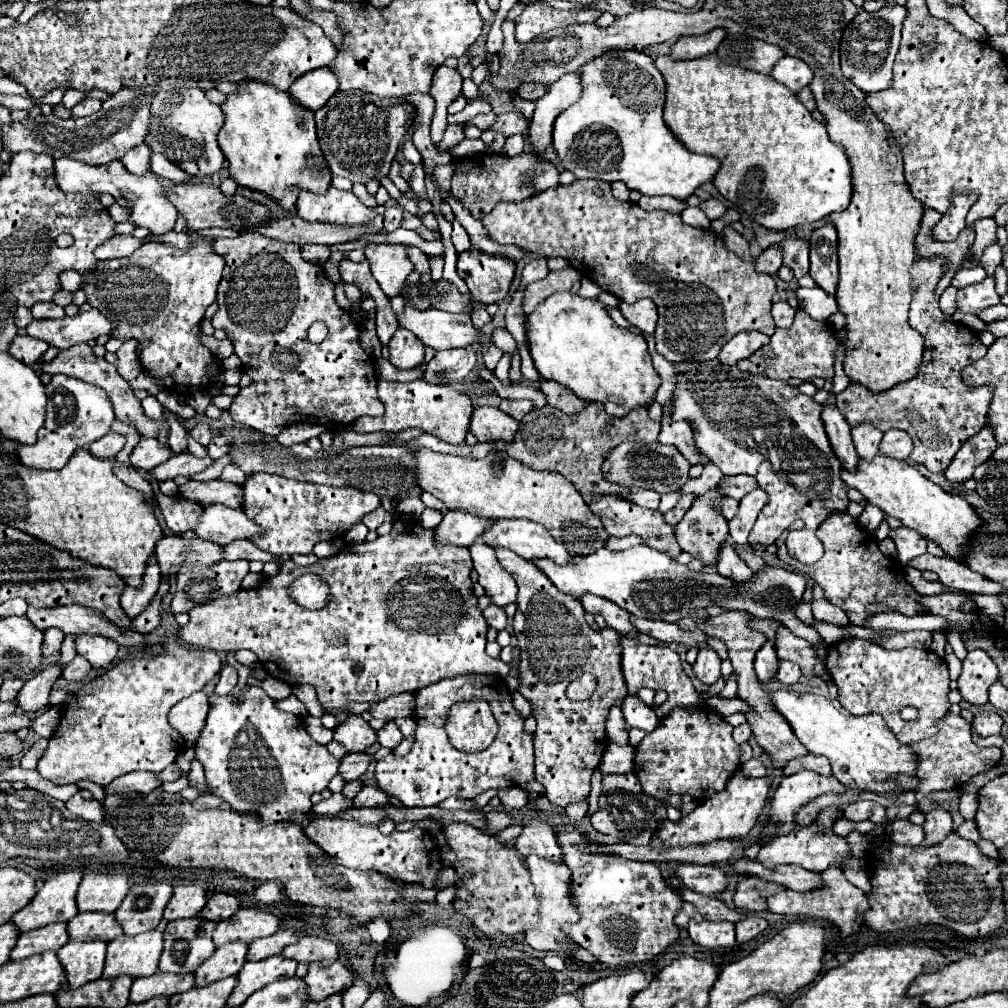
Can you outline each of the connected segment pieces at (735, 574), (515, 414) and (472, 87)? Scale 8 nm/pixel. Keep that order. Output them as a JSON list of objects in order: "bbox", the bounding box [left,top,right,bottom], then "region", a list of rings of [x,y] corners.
[{"bbox":[716,544,756,584],"region":[[[724,544],[716,568],[718,568],[718,572],[720,572],[722,576],[726,576],[726,578],[730,578],[730,580],[734,580],[734,582],[740,582],[740,584],[742,584],[742,582],[750,582],[750,580],[754,580],[754,576],[756,576],[754,570],[750,570],[750,568],[738,558],[738,554],[734,552],[734,548],[732,548],[730,544]]]},{"bbox":[500,400,532,422],"region":[[[502,400],[500,410],[508,416],[512,416],[516,422],[520,422],[524,418],[524,414],[528,414],[532,410],[532,402],[530,400]]]},{"bbox":[462,78,480,102],"region":[[[466,78],[466,80],[464,80],[462,94],[464,94],[464,98],[466,98],[468,102],[474,102],[474,100],[478,100],[478,98],[480,98],[480,90],[478,90],[478,86],[476,86],[470,78]]]}]

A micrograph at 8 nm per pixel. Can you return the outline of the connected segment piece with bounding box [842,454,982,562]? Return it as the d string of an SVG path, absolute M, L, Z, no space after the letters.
M876 454L872 462L860 460L854 474L842 470L842 478L850 488L860 490L868 504L878 506L886 516L898 518L906 528L916 530L926 540L932 540L948 558L956 562L964 560L964 554L968 552L968 540L982 524L982 518L962 496L944 492L940 486L924 478L914 466L902 460L888 460L886 456Z

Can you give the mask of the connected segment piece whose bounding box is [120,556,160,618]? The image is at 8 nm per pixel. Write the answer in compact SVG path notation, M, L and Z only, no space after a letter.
M152 556L152 560L146 566L142 588L136 590L132 586L126 586L126 590L120 596L120 604L126 616L136 618L140 612L144 612L146 606L152 602L154 594L158 592L158 586L160 586L160 568L156 564L156 556Z

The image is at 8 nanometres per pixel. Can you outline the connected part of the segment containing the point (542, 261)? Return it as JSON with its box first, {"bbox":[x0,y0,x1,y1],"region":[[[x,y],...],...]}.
{"bbox":[522,258,548,286],"region":[[[532,258],[526,266],[524,266],[524,272],[522,272],[522,286],[528,286],[536,280],[542,280],[546,278],[548,274],[548,264],[546,264],[546,258]]]}

